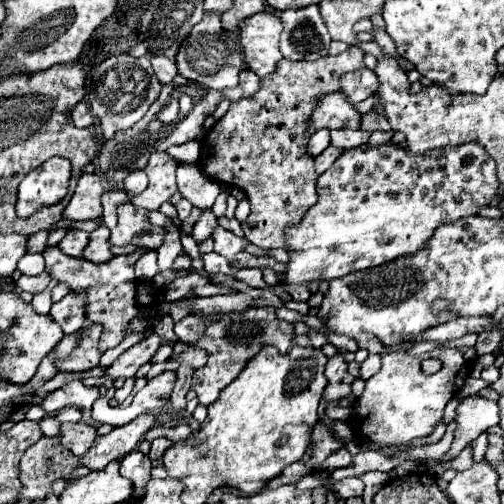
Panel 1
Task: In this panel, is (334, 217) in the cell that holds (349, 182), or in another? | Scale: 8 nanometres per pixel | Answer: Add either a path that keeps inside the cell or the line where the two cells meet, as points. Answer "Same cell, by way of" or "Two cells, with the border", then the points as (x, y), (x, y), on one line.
Same cell, by way of (343, 201)

